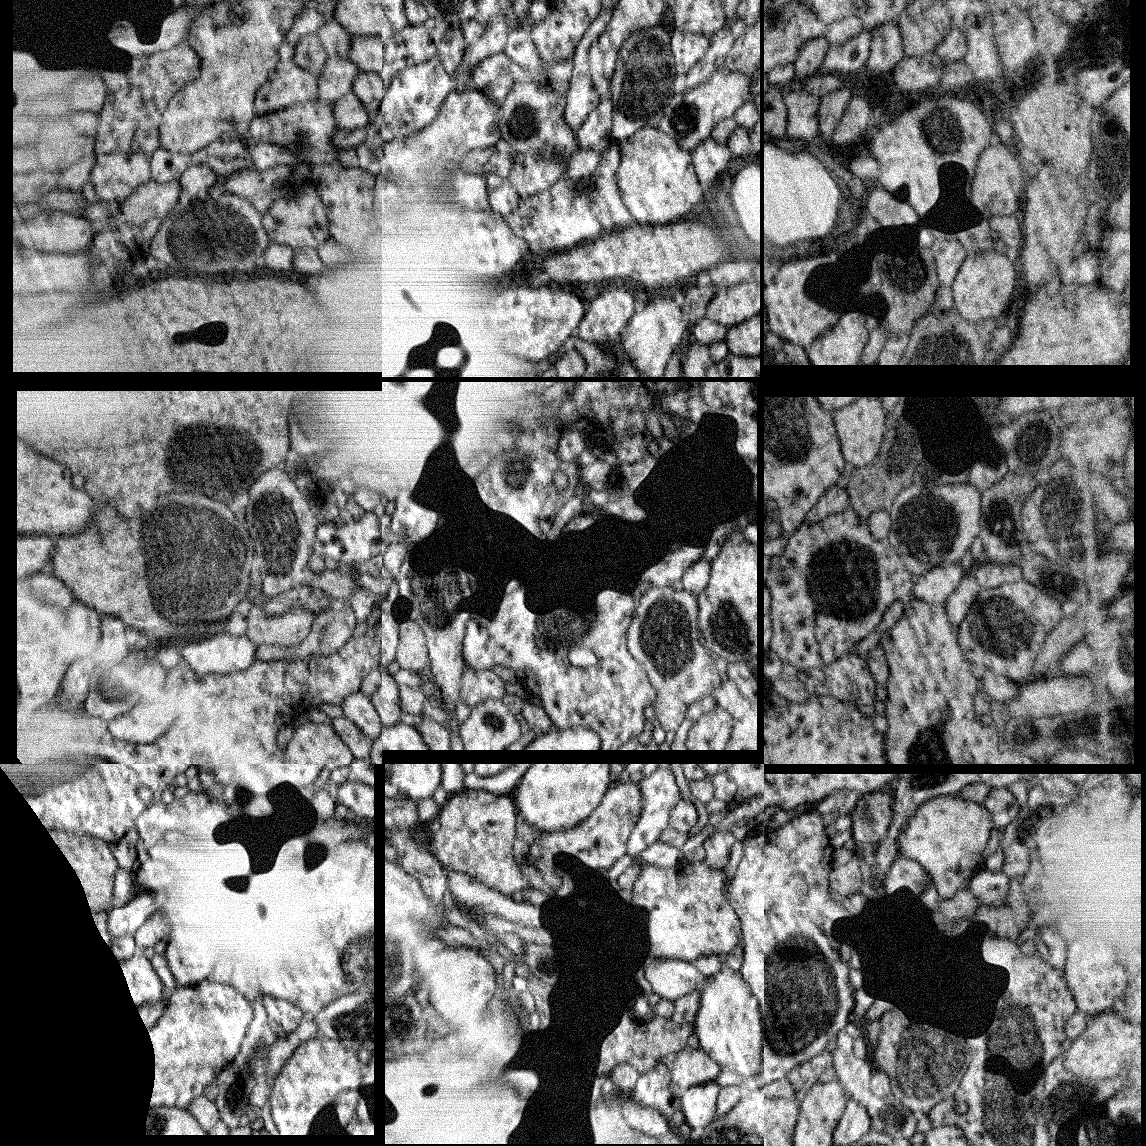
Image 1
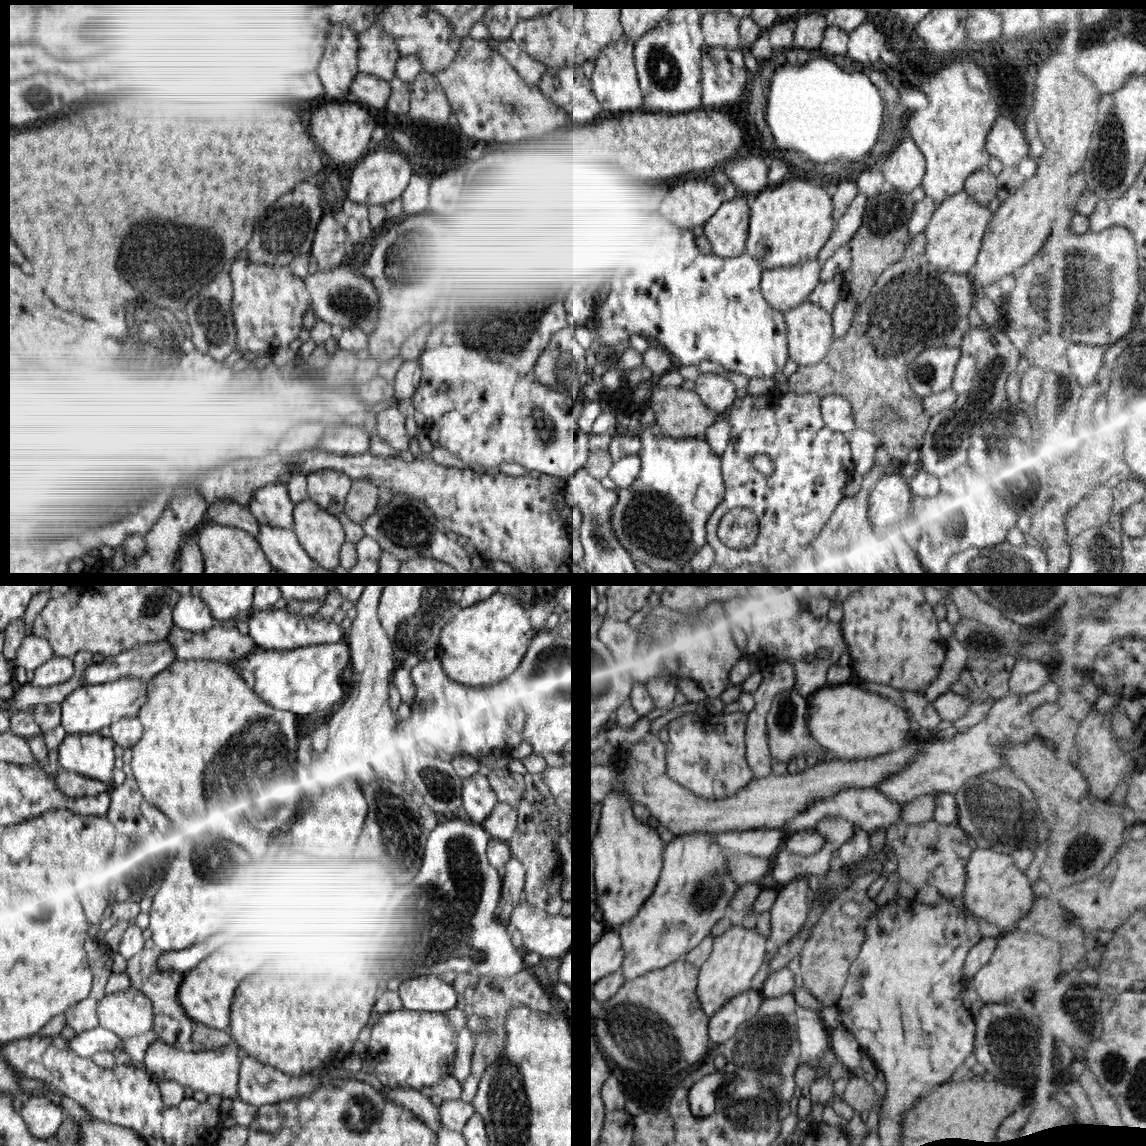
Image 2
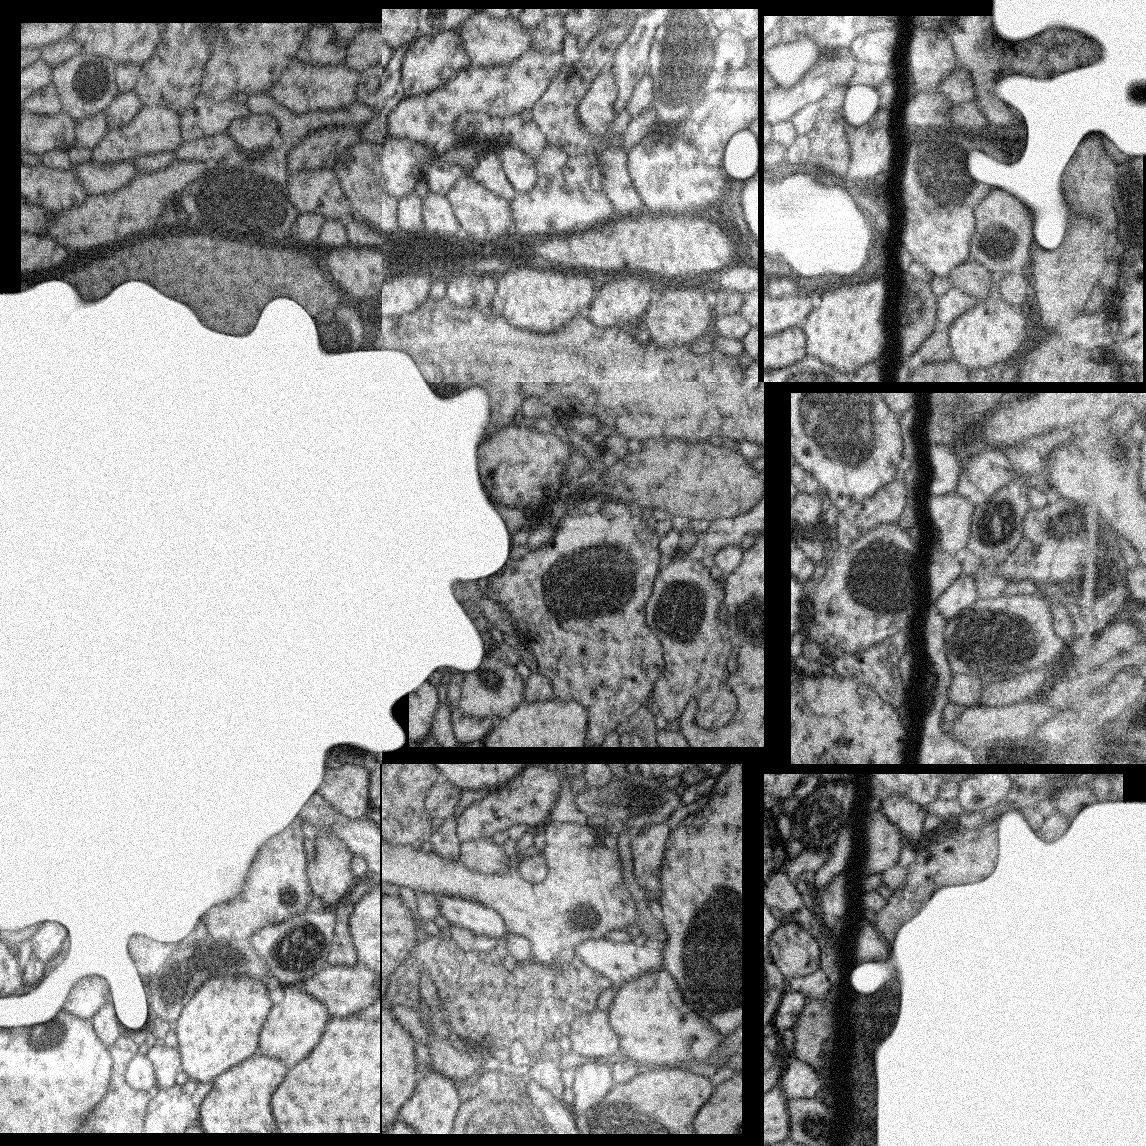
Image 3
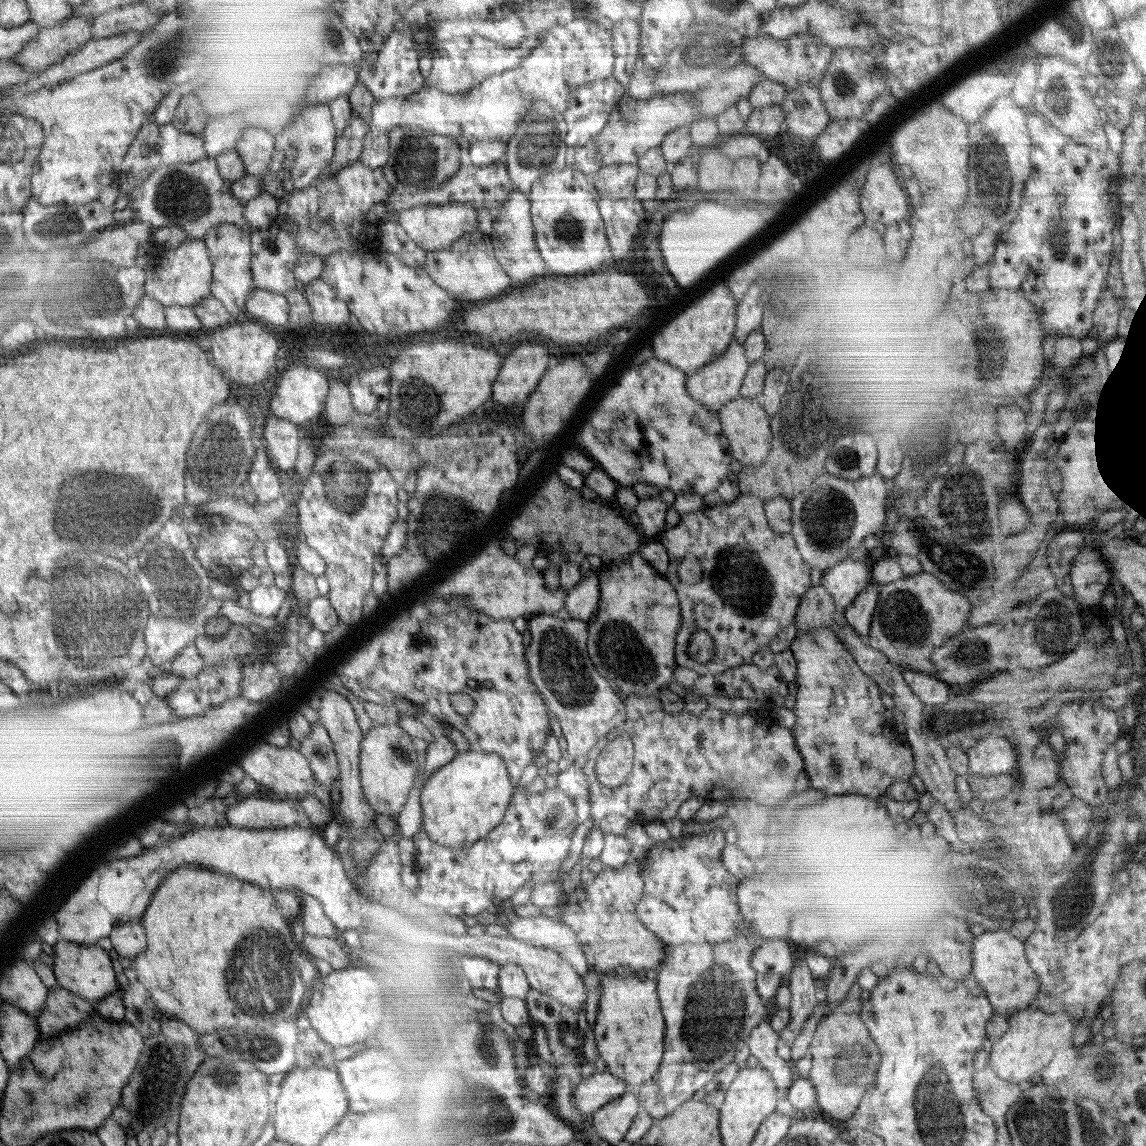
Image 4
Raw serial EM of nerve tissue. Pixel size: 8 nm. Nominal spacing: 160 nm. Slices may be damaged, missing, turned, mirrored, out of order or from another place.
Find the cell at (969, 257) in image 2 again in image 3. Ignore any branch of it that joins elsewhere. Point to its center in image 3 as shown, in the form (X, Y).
(988, 335)

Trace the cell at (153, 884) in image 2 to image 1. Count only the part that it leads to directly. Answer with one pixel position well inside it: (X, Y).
(236, 1081)

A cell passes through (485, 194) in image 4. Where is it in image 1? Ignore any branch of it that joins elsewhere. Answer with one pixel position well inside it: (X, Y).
(595, 132)

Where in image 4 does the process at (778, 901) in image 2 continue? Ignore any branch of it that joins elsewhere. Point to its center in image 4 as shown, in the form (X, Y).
(801, 983)

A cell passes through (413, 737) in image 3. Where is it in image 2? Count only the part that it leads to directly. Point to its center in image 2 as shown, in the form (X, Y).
(281, 546)

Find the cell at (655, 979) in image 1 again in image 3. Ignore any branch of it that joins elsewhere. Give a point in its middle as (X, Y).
(622, 962)

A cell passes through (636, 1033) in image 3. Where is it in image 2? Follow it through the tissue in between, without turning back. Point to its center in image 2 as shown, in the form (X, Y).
(628, 854)

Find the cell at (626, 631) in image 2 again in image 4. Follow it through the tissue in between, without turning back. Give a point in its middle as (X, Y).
(574, 783)

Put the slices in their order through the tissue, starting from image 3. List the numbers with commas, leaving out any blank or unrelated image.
3, 1, 4, 2

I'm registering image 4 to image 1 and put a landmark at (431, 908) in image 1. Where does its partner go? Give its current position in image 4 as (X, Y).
(329, 925)

